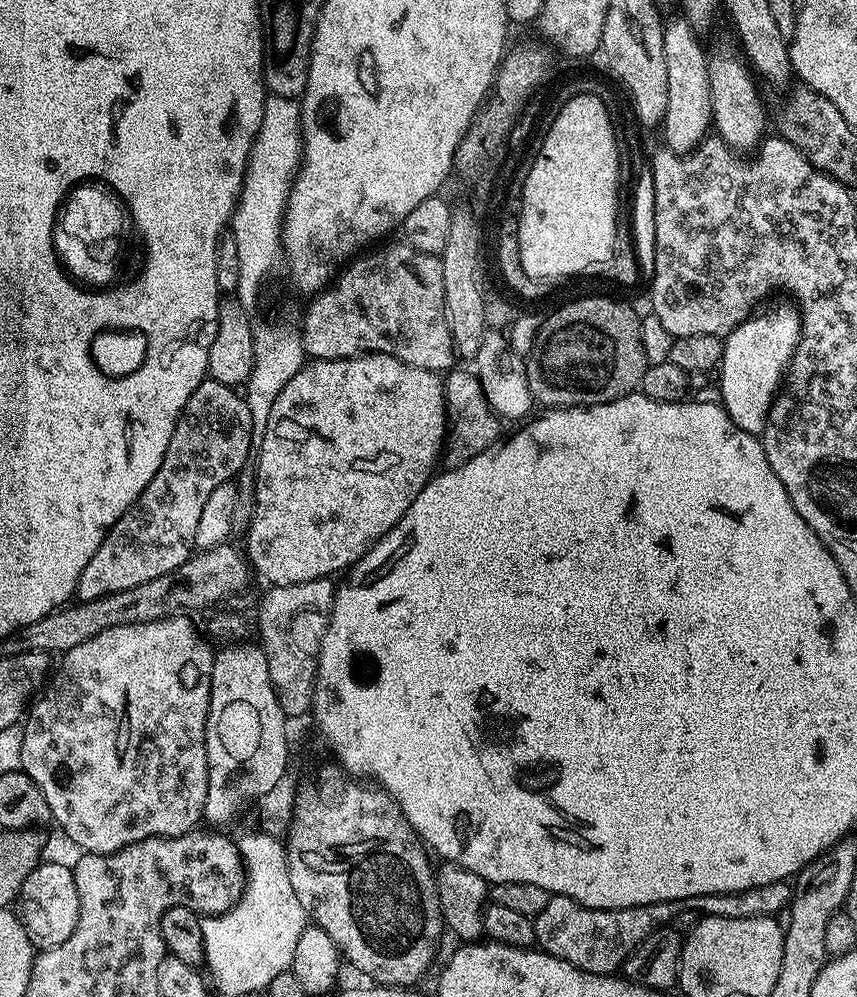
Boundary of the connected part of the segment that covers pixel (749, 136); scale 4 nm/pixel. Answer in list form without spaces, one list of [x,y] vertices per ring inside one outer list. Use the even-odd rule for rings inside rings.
[[[735,43],[732,44],[720,44],[716,52],[707,53],[712,128],[715,135],[732,147],[733,152],[748,154],[759,148],[760,141],[765,139],[764,127],[768,124],[768,116],[764,113],[764,100],[756,89],[757,79],[746,63],[741,49]]]

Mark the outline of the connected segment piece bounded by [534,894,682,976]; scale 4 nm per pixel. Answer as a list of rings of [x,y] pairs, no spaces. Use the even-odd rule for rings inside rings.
[[[549,895],[546,910],[534,918],[536,944],[551,956],[578,966],[590,974],[610,976],[619,973],[628,955],[652,932],[671,925],[674,914],[682,904],[679,900],[667,900],[633,908],[587,908],[569,896]]]

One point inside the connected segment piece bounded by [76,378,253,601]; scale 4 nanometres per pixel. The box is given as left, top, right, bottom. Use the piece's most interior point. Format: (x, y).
(211, 440)

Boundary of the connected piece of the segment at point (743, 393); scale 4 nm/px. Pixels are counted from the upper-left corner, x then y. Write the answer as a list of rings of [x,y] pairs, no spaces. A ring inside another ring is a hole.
[[[791,303],[788,304],[776,304],[769,312],[760,310],[749,315],[748,319],[735,325],[729,331],[732,333],[724,340],[724,353],[718,369],[718,375],[720,375],[720,397],[718,400],[728,412],[728,417],[744,432],[763,433],[764,421],[768,418],[772,401],[781,387],[782,377],[800,341],[800,314]]]

